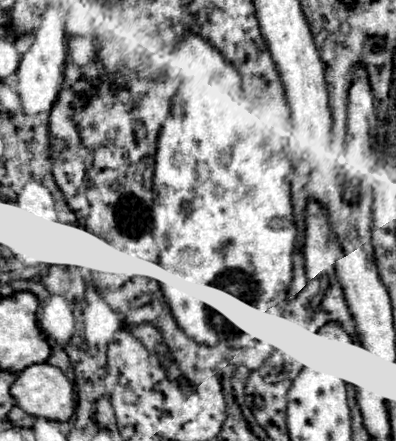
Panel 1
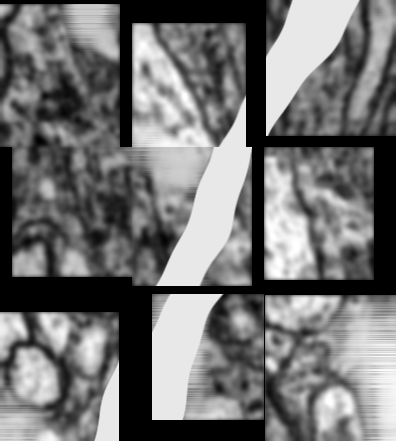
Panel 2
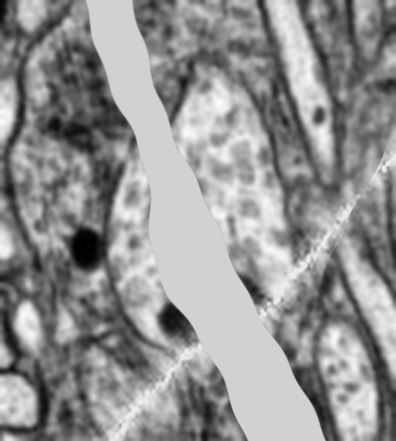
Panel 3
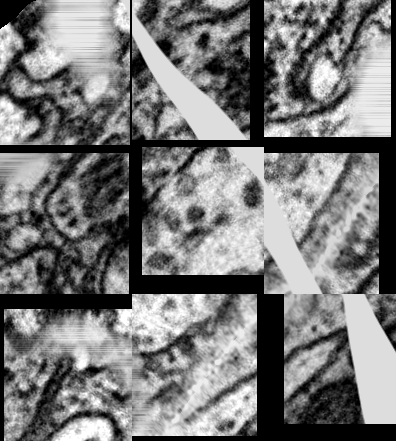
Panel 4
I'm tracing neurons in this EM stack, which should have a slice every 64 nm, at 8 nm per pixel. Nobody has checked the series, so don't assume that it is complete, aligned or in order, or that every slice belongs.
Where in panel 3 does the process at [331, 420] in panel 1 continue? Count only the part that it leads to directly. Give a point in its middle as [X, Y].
[345, 366]

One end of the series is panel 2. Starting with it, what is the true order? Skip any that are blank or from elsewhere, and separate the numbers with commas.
2, 4, 3, 1

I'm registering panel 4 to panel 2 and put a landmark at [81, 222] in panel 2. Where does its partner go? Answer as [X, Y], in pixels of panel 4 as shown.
[77, 140]

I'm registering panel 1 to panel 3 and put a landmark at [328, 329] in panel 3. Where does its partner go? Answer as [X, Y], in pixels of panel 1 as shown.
[308, 378]

